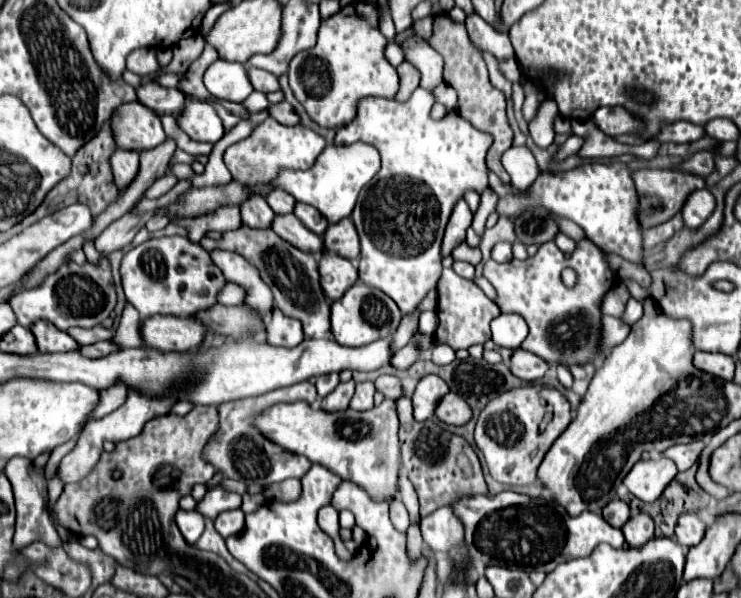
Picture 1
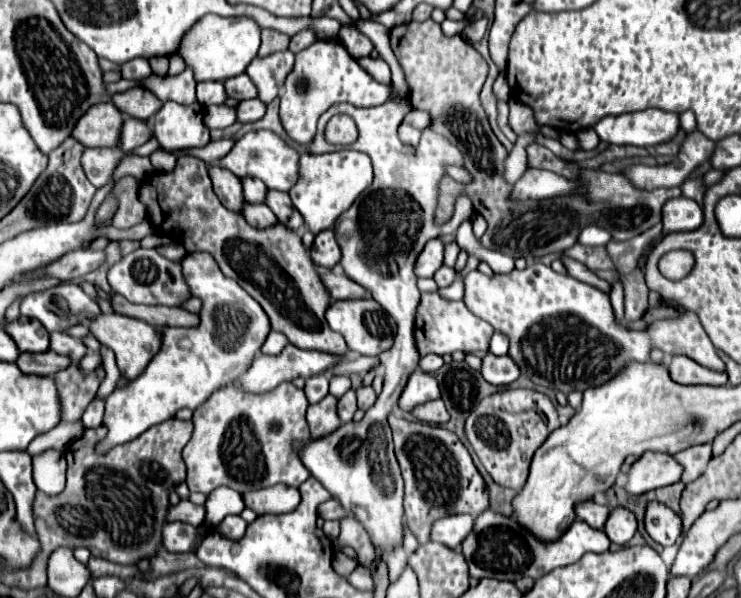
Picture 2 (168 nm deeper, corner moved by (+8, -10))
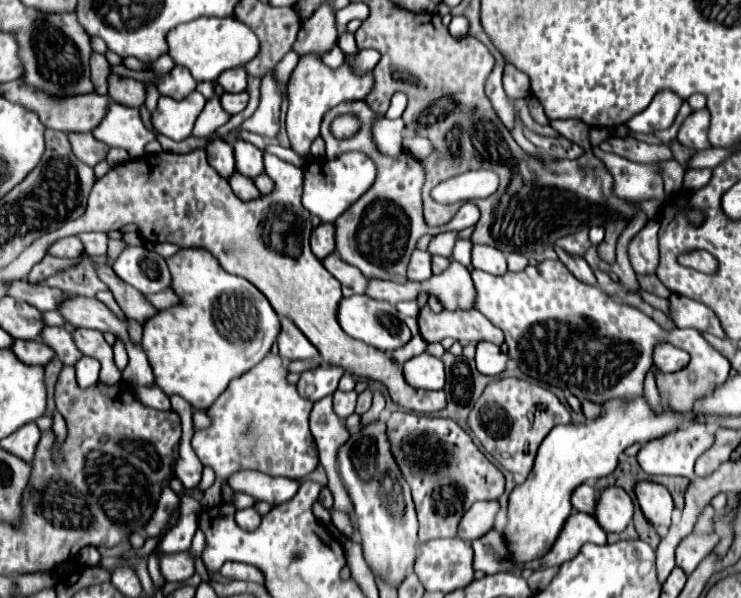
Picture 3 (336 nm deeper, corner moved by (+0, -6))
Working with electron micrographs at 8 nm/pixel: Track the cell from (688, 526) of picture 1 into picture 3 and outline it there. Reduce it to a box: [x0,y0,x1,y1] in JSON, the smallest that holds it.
[636,483,674,529]

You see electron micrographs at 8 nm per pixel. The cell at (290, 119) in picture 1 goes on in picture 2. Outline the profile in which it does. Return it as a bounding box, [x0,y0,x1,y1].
[236,99,266,123]

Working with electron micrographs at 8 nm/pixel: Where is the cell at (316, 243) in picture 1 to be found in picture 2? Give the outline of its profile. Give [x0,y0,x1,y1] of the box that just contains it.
[244,203,276,229]

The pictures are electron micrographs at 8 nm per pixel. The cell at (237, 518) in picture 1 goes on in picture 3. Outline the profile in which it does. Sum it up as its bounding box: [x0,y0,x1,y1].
[236,507,260,531]

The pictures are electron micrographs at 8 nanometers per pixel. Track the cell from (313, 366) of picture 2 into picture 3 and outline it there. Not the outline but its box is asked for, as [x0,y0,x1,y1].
[278,319,318,361]

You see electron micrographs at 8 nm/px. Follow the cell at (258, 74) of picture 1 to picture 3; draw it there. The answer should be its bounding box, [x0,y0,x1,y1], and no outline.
[218,67,248,93]

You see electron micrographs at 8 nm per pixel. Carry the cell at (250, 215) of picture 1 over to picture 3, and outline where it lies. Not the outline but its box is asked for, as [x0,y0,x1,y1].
[206,139,236,179]

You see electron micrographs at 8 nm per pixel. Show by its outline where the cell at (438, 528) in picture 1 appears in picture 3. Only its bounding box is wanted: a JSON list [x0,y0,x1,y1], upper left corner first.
[458,501,498,541]

